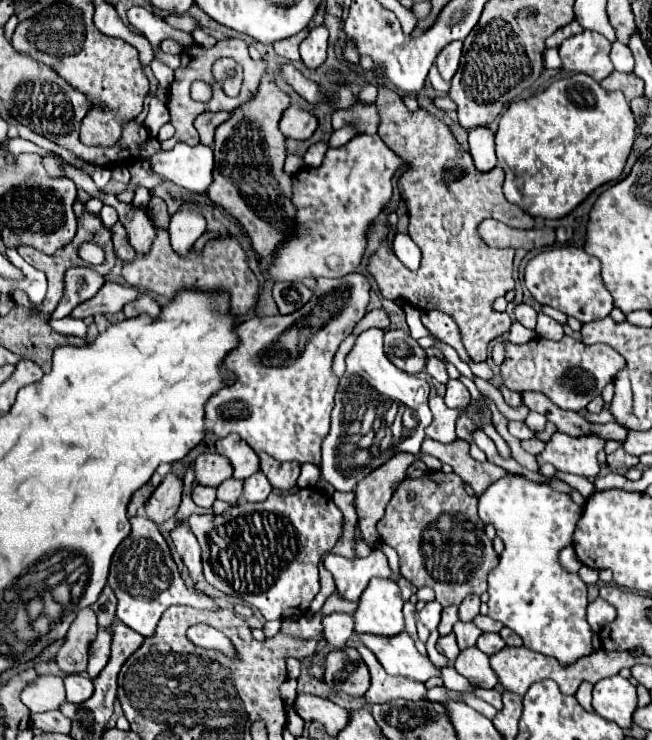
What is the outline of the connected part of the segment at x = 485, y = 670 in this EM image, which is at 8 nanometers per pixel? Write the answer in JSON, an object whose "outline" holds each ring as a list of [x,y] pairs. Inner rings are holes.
{"outline":[[[469,647],[459,653],[455,659],[455,669],[471,681],[471,685],[493,689],[497,683],[497,675],[489,667],[489,657],[483,655],[477,647]]]}

